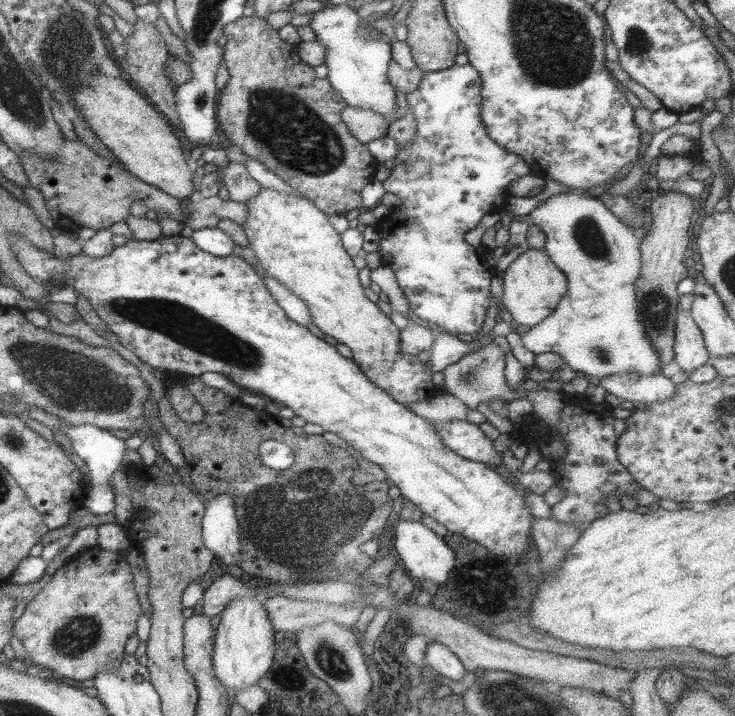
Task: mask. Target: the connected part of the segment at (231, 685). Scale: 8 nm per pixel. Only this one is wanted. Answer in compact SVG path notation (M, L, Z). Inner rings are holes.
M238 596L221 612L221 618L214 630L212 667L215 678L225 690L235 695L239 690L249 688L270 669L275 649L275 632L272 630L261 600L254 596Z

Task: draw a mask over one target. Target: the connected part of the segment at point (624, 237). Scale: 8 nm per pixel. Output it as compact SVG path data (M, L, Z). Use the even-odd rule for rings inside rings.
M573 190L553 195L529 214L515 216L513 219L526 222L528 226L537 225L545 233L543 249L566 278L565 296L548 317L521 333L522 345L534 355L553 353L560 356L571 370L584 377L597 376L601 379L629 371L640 376L659 374L660 356L643 330L635 302L634 282L641 268L641 257L639 238L634 232L619 221L601 201Z

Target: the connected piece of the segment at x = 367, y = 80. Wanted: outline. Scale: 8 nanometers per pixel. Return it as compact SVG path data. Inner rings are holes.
M342 4L341 6L323 7L321 10L312 12L309 28L315 35L315 43L319 43L325 48L325 64L327 68L327 78L330 86L339 94L339 97L345 102L346 106L359 107L383 115L387 120L388 114L396 106L395 91L387 81L386 73L389 68L390 44L386 40L365 40L357 36L357 26L360 19L357 16L357 11L354 8L349 8Z

